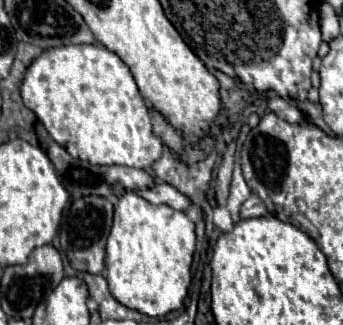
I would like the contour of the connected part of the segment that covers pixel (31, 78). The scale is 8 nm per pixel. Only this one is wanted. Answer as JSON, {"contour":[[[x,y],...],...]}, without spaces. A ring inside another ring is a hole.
{"contour":[[[64,45],[44,51],[26,71],[22,99],[24,105],[44,123],[52,139],[72,157],[96,165],[128,165],[144,171],[150,171],[152,163],[162,157],[164,145],[152,131],[152,115],[134,83],[134,77],[122,59],[102,45]]]}

